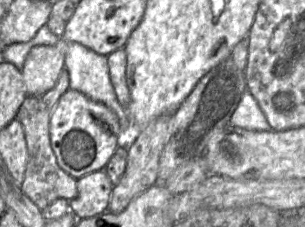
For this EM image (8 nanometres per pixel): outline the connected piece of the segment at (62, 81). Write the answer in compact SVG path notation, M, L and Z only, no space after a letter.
M63 69L56 85L41 96L27 96L20 106L16 119L22 124L27 145L27 165L21 191L40 210L46 209L59 198L68 202L77 194L77 179L62 170L51 148L49 122L60 97L69 89L69 74Z

